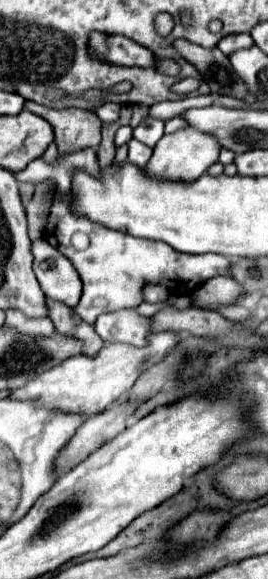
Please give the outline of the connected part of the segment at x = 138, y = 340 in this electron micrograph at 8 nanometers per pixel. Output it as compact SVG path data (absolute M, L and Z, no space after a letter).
M135 309L103 313L95 323L95 331L105 343L127 343L145 347L151 333L151 317L139 315Z

